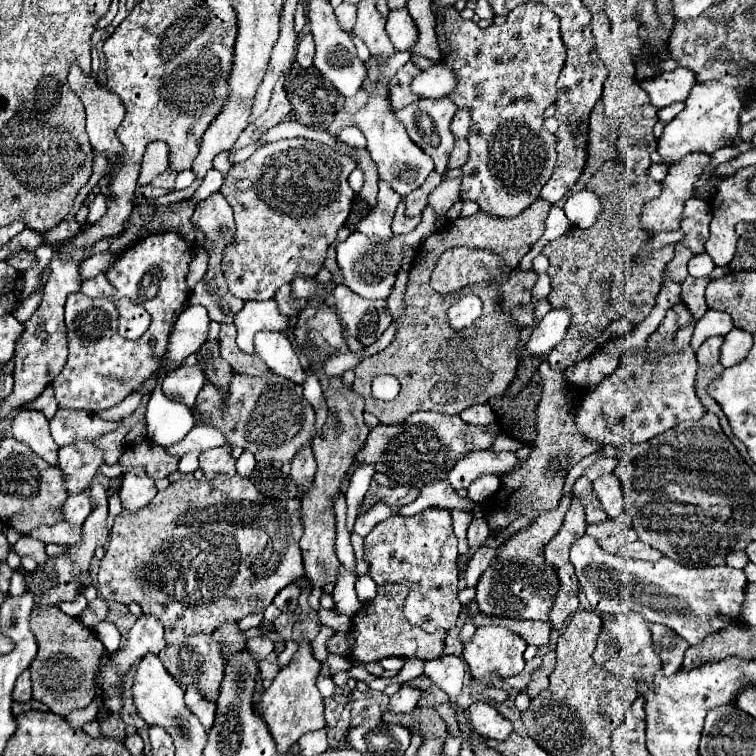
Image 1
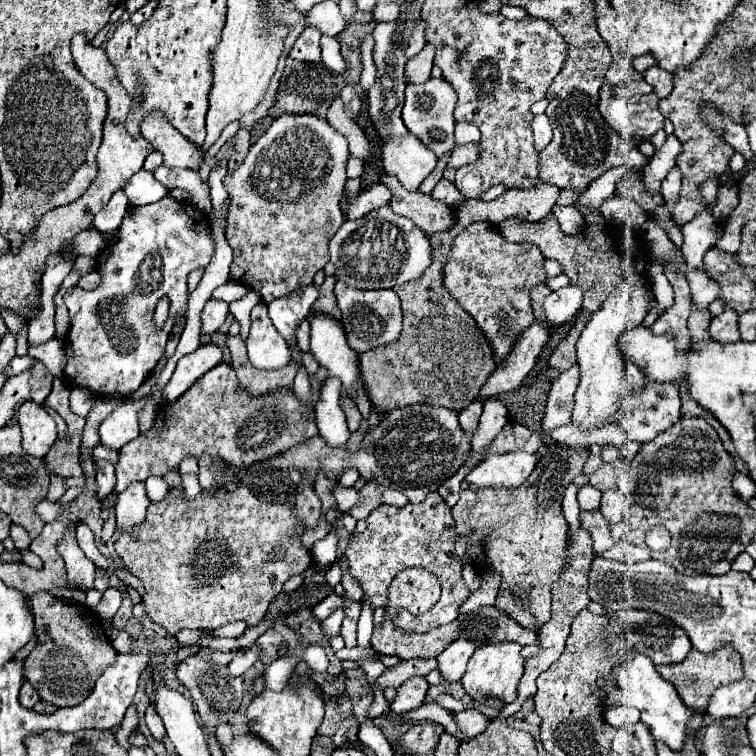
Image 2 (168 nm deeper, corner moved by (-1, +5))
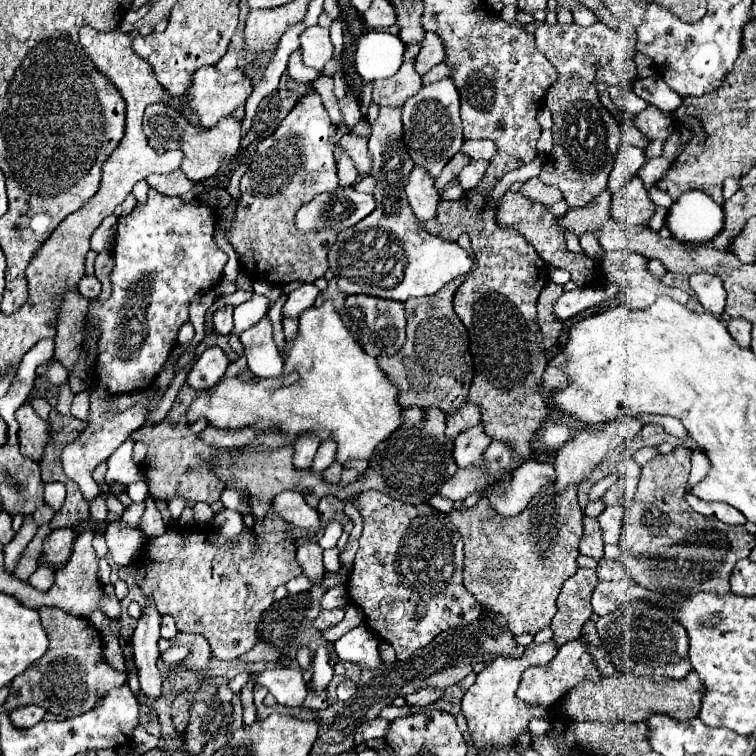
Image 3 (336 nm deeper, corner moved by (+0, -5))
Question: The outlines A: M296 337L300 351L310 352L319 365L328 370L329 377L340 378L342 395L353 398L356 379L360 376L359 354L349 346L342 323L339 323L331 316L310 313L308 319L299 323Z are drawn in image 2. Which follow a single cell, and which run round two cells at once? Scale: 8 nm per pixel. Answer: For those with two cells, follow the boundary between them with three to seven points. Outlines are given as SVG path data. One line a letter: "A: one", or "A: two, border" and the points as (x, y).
A: two, border (308, 318), (309, 335), (310, 351)

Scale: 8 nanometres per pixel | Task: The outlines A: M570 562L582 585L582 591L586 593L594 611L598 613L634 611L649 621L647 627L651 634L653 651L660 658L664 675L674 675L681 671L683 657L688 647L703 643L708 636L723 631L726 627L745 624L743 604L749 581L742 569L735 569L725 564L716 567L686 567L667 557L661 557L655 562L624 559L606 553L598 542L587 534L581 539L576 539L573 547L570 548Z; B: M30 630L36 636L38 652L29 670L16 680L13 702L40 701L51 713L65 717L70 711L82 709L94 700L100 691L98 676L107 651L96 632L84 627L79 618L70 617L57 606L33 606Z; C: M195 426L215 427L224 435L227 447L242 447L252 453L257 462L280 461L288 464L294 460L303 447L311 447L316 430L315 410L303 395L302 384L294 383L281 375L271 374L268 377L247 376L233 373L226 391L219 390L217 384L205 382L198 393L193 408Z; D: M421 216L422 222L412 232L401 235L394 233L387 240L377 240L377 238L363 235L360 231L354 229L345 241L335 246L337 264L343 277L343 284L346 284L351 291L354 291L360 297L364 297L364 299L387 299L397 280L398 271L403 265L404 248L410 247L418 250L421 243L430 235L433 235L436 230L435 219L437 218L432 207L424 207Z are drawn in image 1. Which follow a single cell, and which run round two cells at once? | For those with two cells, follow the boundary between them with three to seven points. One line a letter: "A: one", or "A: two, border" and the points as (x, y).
A: two, border (649, 622), (658, 622), (671, 628), (691, 645)
B: two, border (29, 669), (30, 690), (33, 698)
C: one
D: one

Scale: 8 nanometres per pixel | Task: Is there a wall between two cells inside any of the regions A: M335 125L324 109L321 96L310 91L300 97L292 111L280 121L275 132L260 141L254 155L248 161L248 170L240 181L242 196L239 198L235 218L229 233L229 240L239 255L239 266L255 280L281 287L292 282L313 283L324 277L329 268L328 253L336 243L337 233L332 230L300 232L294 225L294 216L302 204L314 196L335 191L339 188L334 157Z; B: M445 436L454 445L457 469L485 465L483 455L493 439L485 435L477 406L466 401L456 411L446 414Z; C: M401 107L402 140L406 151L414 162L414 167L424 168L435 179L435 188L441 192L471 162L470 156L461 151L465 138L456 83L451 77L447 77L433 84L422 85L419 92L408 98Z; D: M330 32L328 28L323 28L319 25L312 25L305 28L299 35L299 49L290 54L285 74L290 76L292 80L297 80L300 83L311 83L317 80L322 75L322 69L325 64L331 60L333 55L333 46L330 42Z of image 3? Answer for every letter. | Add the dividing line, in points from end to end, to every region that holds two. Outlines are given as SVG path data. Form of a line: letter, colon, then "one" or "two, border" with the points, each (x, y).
A: one
B: two, border (480, 424), (468, 427), (453, 443)
C: two, border (460, 151), (443, 166), (435, 179)
D: two, border (299, 48), (302, 61), (320, 72)

